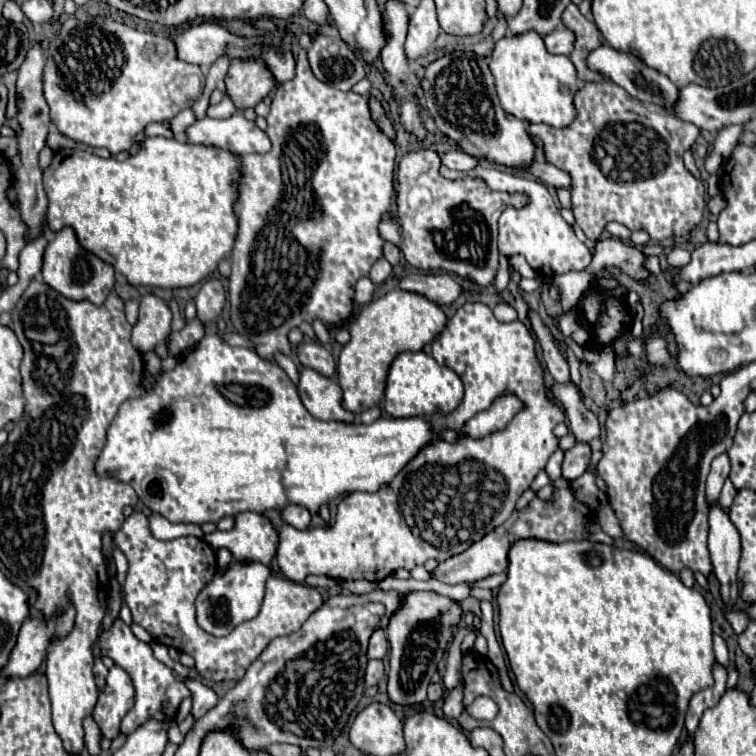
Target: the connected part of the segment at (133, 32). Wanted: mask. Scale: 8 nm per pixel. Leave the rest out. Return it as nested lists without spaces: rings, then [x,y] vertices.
[[[67,17],[61,27],[55,31],[55,35],[51,35],[49,39],[49,47],[47,47],[47,61],[45,61],[45,71],[43,71],[43,91],[45,91],[45,99],[51,107],[51,119],[55,123],[55,127],[75,139],[77,143],[85,143],[85,145],[91,145],[91,147],[105,147],[111,151],[111,155],[119,155],[119,153],[125,153],[133,147],[135,143],[135,137],[149,125],[149,123],[163,123],[163,121],[169,121],[173,119],[179,111],[183,109],[189,109],[193,107],[193,103],[201,97],[203,89],[205,89],[205,83],[207,83],[207,77],[205,73],[201,71],[201,67],[195,67],[195,65],[189,65],[185,61],[181,61],[177,57],[177,47],[175,47],[175,41],[171,37],[163,37],[163,35],[155,35],[155,33],[147,33],[147,31],[139,31],[135,27],[129,27],[121,21],[115,21],[115,19],[105,19],[105,17],[87,17],[85,21],[77,19],[77,17]]]

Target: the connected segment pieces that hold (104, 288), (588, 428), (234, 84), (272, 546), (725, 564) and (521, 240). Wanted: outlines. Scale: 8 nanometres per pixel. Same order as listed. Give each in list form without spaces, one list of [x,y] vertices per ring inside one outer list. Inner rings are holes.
[[[63,227],[61,231],[57,231],[45,247],[43,281],[69,299],[75,299],[75,301],[89,299],[95,305],[101,305],[107,299],[107,295],[113,291],[113,283],[115,283],[113,275],[115,273],[109,263],[105,263],[103,259],[99,259],[97,255],[89,253],[79,245],[77,235],[73,233],[73,227]]]
[[[553,385],[553,397],[565,409],[571,433],[575,435],[577,441],[589,443],[591,439],[599,437],[601,433],[599,419],[589,409],[585,409],[579,395],[573,391],[573,385]]]
[[[255,57],[249,61],[231,61],[225,85],[229,99],[235,103],[237,111],[243,113],[245,109],[255,107],[261,99],[265,99],[275,87],[275,81],[269,77],[265,63]]]
[[[245,511],[235,517],[235,527],[231,531],[213,531],[205,535],[205,541],[213,547],[227,547],[235,559],[259,561],[269,565],[277,553],[279,531],[263,513]]]
[[[719,501],[709,505],[709,553],[721,585],[721,597],[727,605],[733,605],[739,597],[737,565],[741,557],[741,537]]]
[[[441,165],[441,175],[447,179],[463,179],[463,177],[481,177],[485,185],[491,191],[521,191],[529,195],[529,205],[523,209],[505,209],[499,217],[499,253],[509,255],[523,255],[527,263],[537,271],[545,275],[563,275],[569,271],[583,271],[591,263],[591,251],[587,245],[583,245],[575,233],[573,227],[561,217],[551,193],[541,181],[535,181],[525,175],[515,175],[511,171],[499,169],[499,167],[475,167],[471,171],[453,171],[445,165]]]

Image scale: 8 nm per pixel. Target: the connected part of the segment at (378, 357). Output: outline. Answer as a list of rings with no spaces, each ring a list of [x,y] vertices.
[[[395,289],[365,305],[359,311],[357,319],[351,321],[351,341],[343,347],[339,355],[337,379],[343,389],[343,405],[355,415],[377,405],[385,395],[387,373],[395,357],[405,351],[421,351],[445,329],[445,325],[447,315],[443,313],[443,309],[435,301],[413,291]]]

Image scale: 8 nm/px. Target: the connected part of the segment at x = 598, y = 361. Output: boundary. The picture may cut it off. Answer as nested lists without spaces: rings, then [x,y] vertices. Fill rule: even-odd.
[[[605,347],[603,351],[599,351],[599,355],[595,357],[593,363],[589,363],[597,369],[597,375],[607,383],[611,385],[613,377],[615,377],[615,351],[611,347]]]

